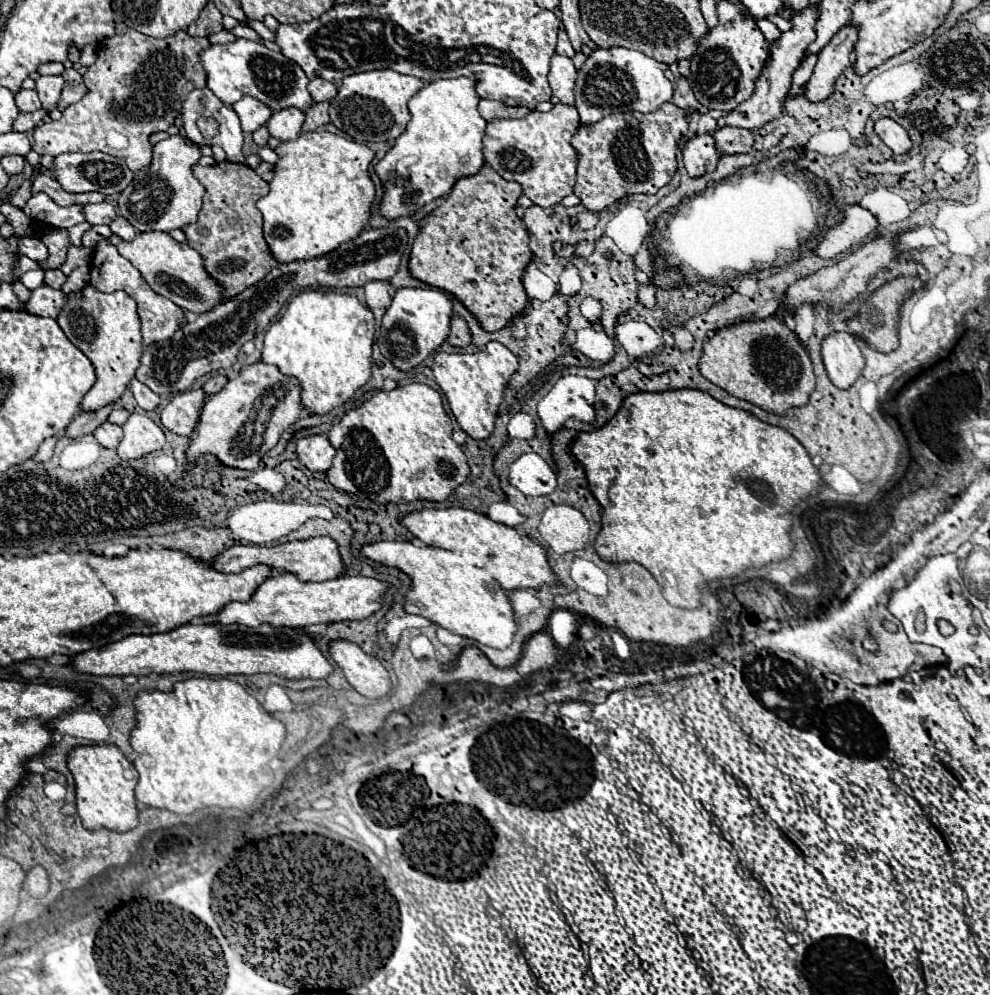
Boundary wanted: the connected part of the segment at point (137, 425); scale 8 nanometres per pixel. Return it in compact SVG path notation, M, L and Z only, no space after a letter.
M132 413L128 421L122 425L124 439L118 445L118 455L122 461L144 457L152 451L164 447L164 431L146 415Z

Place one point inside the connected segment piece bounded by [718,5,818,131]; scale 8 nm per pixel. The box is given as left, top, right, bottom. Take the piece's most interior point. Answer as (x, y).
(787, 53)

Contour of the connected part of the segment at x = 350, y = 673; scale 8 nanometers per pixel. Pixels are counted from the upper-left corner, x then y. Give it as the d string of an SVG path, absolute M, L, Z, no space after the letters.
M336 639L328 645L330 657L344 671L348 683L368 699L380 699L390 691L390 677L382 663L364 653L356 643L348 639Z

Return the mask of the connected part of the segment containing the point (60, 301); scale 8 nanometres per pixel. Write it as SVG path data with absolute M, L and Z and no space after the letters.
M42 285L32 291L30 299L26 301L26 311L38 317L58 317L62 305L66 303L66 295L62 291L56 291L48 285Z

